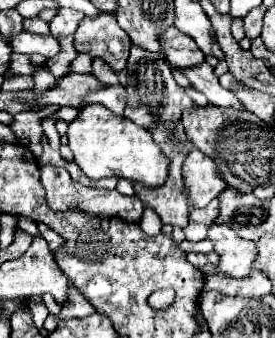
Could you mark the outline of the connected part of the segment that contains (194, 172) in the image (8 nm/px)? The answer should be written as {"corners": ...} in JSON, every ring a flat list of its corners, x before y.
{"corners":[[198,149,190,151,184,161,184,177,186,177,186,193,192,207,208,205,214,197,218,197,226,189,226,181,222,181,222,173,218,173,218,165,210,161]]}

